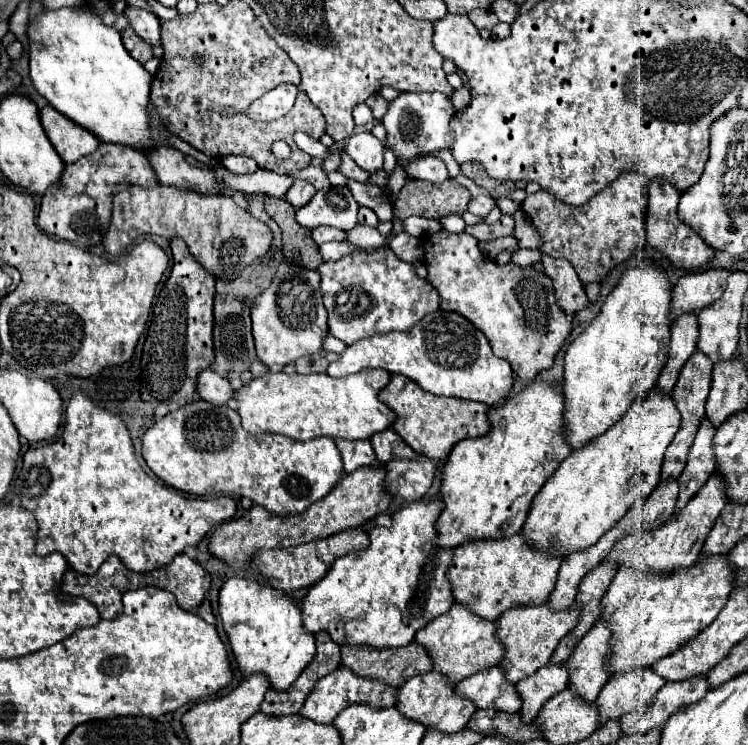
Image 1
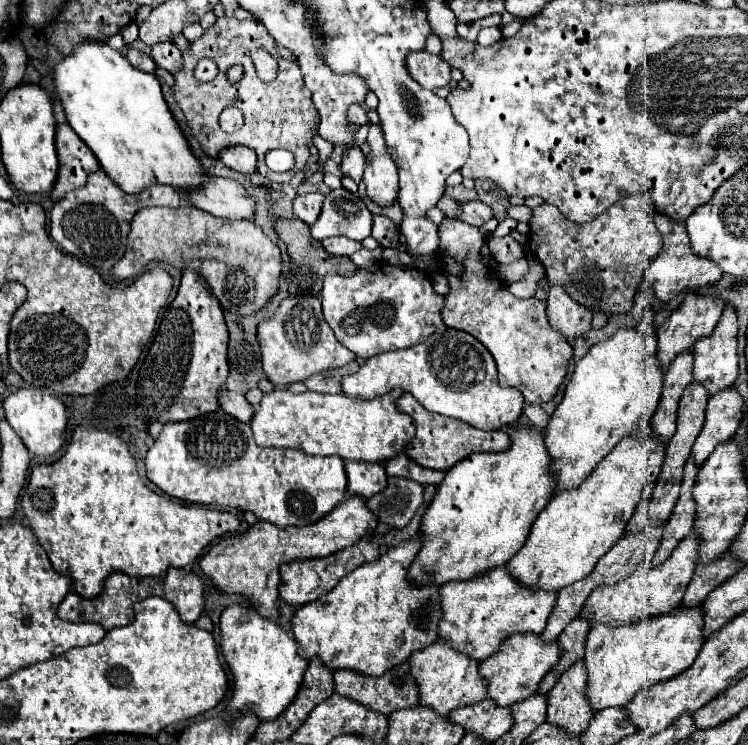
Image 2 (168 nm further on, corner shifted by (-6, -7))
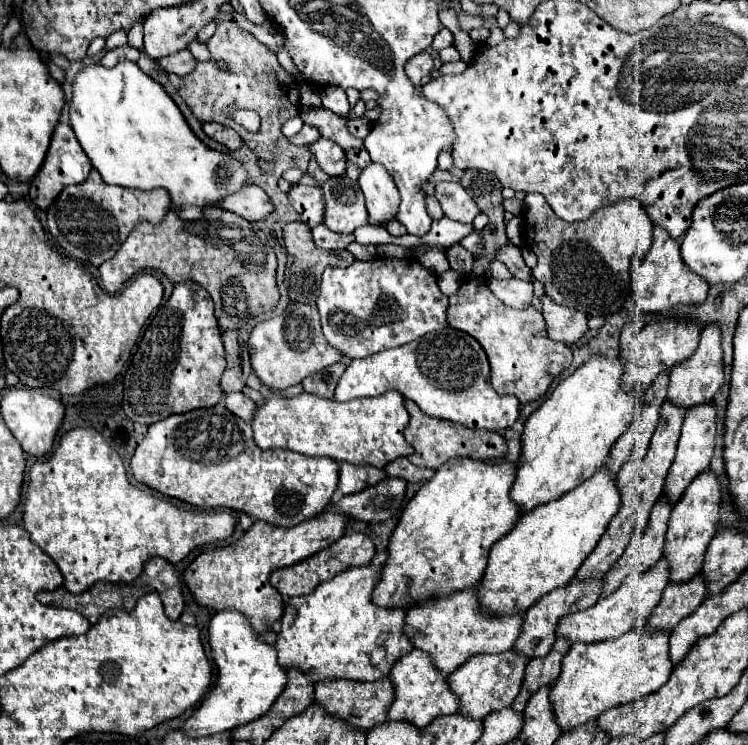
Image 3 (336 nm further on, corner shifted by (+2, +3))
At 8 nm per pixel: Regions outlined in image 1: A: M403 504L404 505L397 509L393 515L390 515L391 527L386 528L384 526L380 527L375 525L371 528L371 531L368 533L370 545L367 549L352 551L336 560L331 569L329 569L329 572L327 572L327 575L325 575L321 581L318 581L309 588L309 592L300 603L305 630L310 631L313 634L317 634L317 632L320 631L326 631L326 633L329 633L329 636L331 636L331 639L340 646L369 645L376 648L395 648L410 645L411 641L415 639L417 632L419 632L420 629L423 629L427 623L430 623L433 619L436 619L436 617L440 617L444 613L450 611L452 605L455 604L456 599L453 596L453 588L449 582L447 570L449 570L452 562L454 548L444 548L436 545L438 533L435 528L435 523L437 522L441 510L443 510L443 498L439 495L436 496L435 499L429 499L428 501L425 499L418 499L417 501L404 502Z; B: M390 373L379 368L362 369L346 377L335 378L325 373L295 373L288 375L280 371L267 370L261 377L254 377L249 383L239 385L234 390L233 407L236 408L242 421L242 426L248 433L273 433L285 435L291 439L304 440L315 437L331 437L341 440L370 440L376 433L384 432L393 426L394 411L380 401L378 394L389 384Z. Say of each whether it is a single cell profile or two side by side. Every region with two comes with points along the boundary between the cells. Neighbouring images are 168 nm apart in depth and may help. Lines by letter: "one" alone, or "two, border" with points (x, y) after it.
A: one
B: one

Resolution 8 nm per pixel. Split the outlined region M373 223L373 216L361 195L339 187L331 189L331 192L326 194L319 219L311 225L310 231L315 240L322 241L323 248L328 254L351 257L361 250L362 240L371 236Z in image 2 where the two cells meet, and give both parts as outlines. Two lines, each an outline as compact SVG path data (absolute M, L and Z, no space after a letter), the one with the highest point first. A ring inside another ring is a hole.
M339 187L326 194L319 219L311 225L310 231L317 241L346 236L362 242L371 236L373 223L373 216L361 195Z
M335 236L322 240L323 248L330 255L351 257L355 252L361 250L361 242L350 240L346 236Z

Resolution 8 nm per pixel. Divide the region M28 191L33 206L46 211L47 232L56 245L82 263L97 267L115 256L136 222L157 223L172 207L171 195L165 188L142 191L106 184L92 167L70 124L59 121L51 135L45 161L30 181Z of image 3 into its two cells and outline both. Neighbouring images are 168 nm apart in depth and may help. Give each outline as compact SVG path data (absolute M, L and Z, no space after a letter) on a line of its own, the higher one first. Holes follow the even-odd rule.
M58 121L51 135L45 161L41 165L39 172L30 181L28 198L33 203L33 206L46 211L64 187L85 182L89 178L91 169L91 162L87 158L83 148L79 145L75 132L73 132L70 124L62 124Z
M92 167L85 182L64 187L48 206L47 232L69 256L99 267L115 256L136 222L157 223L169 207L172 207L171 195L165 188L142 191L106 184L98 170Z

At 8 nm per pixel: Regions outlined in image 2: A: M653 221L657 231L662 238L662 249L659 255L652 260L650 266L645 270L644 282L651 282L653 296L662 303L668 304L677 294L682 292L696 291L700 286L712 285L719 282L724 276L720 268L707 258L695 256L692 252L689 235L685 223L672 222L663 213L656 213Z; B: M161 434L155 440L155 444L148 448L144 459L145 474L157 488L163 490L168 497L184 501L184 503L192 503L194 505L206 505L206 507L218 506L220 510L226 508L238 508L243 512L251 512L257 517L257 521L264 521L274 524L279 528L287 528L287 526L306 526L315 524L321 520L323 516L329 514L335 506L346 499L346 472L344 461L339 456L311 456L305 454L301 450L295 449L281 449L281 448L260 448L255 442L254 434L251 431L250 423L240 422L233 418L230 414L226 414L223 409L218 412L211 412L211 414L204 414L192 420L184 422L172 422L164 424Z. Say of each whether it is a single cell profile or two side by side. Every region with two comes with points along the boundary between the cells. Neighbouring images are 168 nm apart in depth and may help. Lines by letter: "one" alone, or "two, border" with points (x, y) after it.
A: one
B: one

